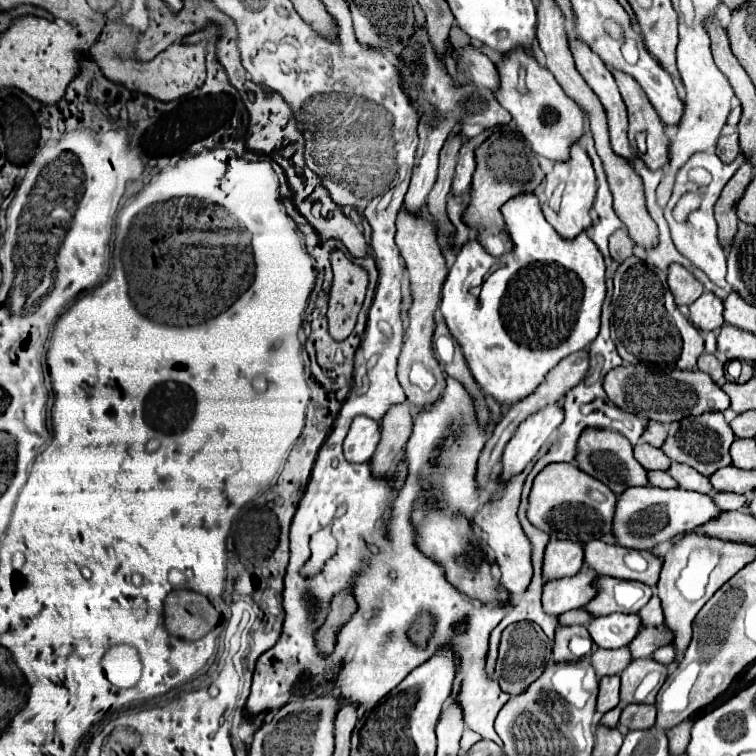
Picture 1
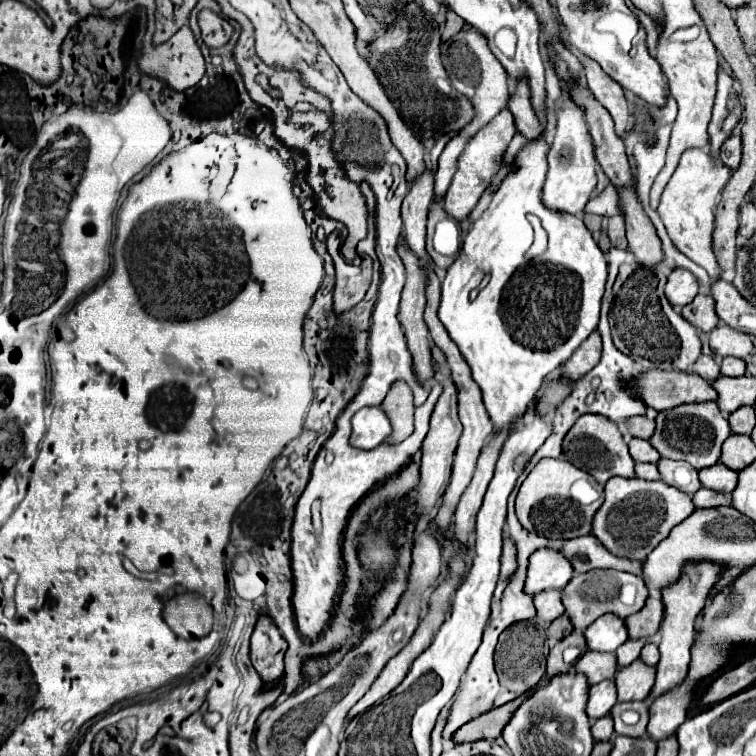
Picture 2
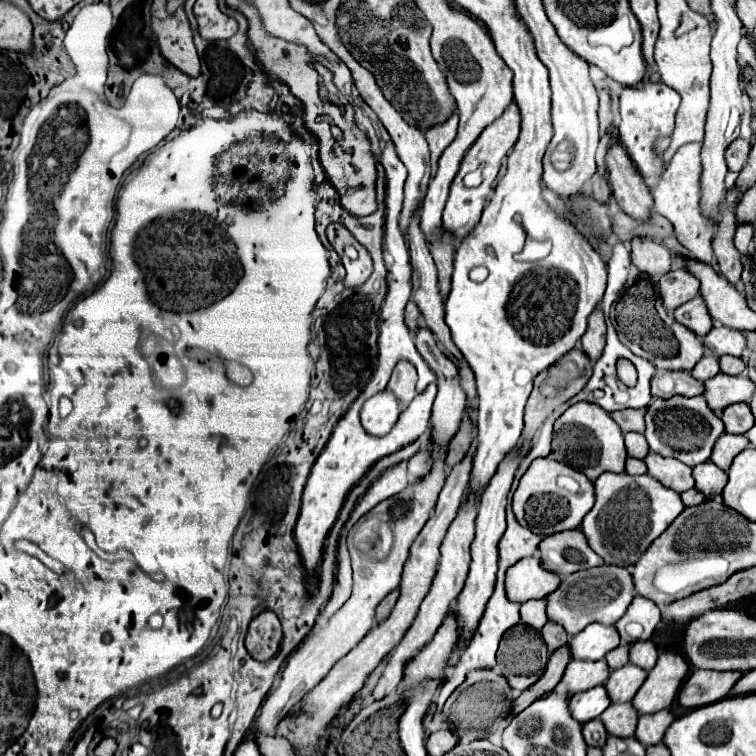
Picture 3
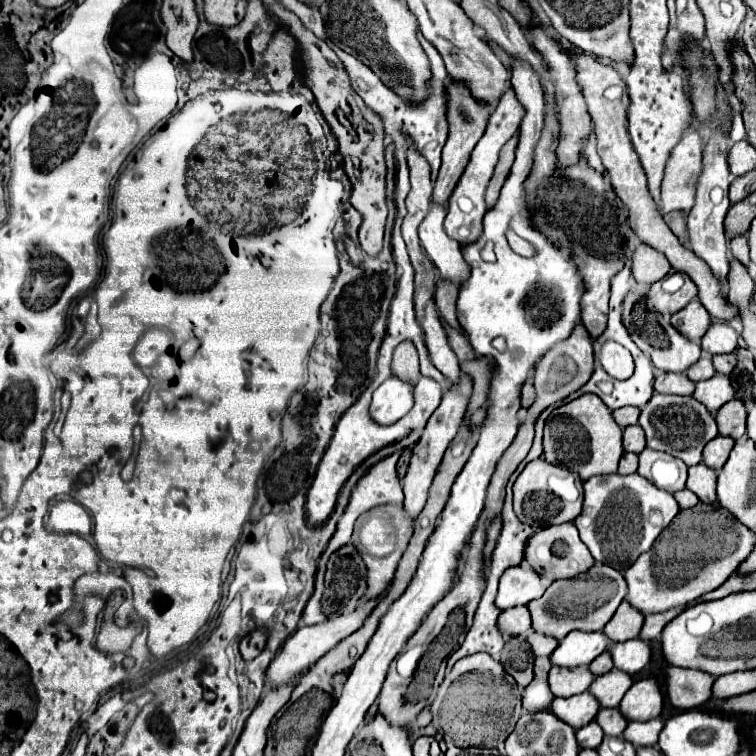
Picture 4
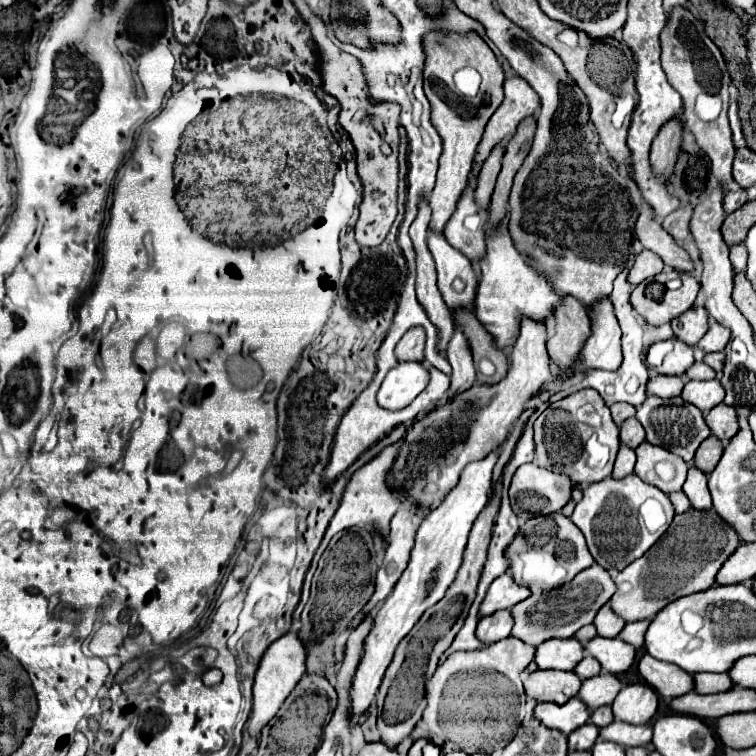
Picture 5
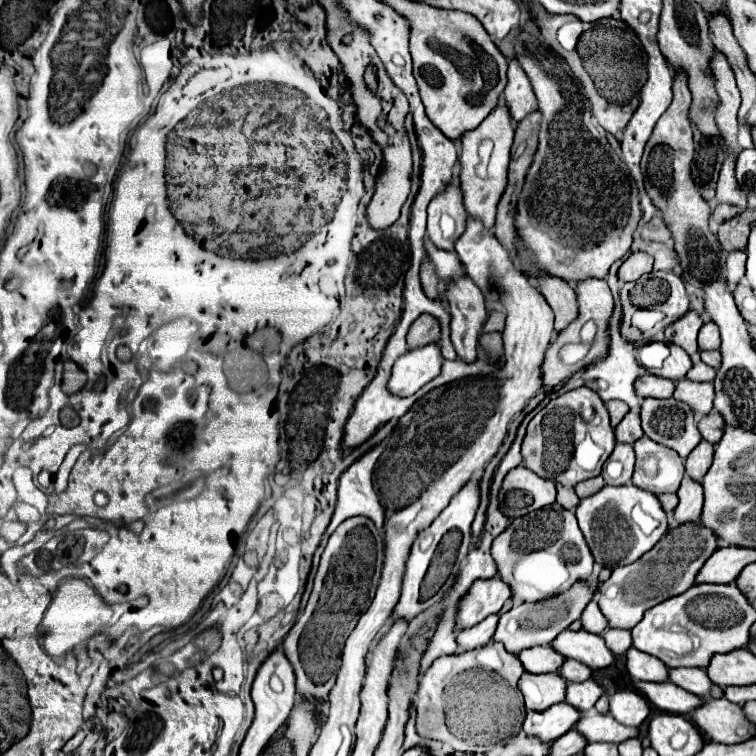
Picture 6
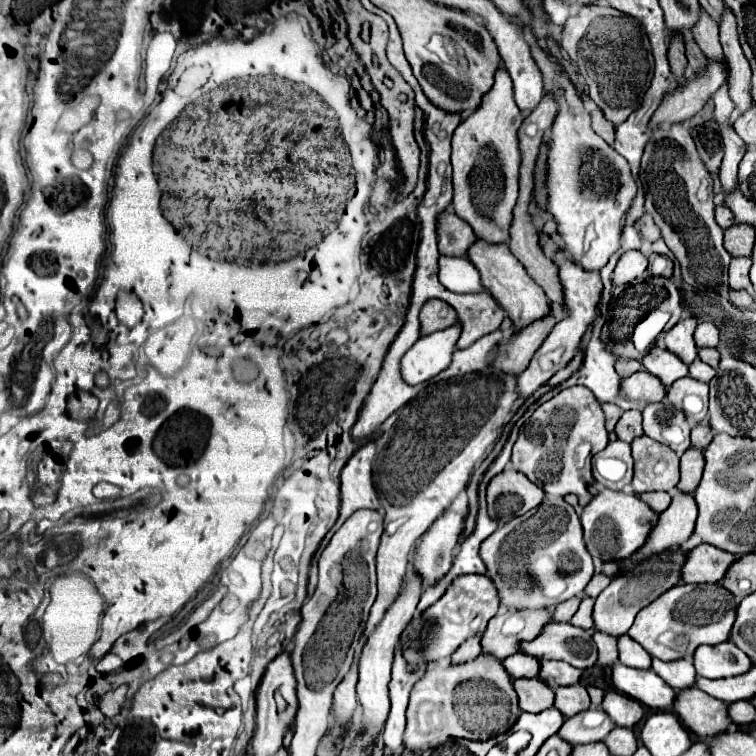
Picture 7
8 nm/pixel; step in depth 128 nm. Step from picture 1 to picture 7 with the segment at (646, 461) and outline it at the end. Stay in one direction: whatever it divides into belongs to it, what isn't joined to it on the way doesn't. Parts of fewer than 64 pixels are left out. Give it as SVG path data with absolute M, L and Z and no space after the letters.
M628 410L620 416L618 424L616 424L616 434L620 440L631 443L634 438L644 434L642 428L642 412L640 410Z

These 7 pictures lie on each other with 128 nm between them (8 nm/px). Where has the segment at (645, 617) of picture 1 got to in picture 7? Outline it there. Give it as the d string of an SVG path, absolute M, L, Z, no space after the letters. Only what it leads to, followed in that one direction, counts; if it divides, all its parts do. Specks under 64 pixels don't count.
M586 596L586 598L580 602L580 608L576 610L576 614L572 616L570 622L572 622L574 626L578 626L578 628L590 630L590 628L594 626L594 622L592 622L592 604L594 604L594 600Z

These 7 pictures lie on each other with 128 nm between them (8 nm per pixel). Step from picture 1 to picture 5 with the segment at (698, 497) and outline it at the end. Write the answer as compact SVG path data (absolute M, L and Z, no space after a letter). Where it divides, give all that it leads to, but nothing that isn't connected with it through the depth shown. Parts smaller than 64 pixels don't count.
M636 474L624 478L624 480L614 480L614 478L604 478L596 484L590 484L586 488L582 488L584 496L582 500L576 504L574 514L572 514L572 522L582 530L586 542L588 542L588 550L594 556L594 560L610 570L624 570L624 566L628 566L632 560L644 556L644 552L664 534L666 528L660 528L658 532L648 532L646 526L638 520L638 506L648 500L654 498L662 504L668 522L672 522L674 516L674 508L668 500L668 496L662 490L656 490L656 486L648 486L646 482L642 482Z

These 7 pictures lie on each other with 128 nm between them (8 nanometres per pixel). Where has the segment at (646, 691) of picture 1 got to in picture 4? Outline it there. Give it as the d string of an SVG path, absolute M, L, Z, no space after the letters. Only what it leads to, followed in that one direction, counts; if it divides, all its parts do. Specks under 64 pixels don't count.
M610 670L606 674L600 674L590 684L588 692L600 702L600 706L618 706L624 692L632 686L632 676L620 670Z

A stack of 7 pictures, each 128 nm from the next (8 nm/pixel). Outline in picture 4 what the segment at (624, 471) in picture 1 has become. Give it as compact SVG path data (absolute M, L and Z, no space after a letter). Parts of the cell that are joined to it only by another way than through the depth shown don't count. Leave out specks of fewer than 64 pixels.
M582 394L568 404L554 408L546 420L544 460L576 472L582 482L592 476L616 472L622 452L622 428L616 424L612 412L596 394Z

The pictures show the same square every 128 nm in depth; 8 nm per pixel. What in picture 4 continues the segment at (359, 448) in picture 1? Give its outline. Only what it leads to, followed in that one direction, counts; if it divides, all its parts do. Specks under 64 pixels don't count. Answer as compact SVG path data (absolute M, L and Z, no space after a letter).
M390 376L384 380L370 404L370 414L378 424L392 424L402 418L414 406L414 384L404 382L398 376Z

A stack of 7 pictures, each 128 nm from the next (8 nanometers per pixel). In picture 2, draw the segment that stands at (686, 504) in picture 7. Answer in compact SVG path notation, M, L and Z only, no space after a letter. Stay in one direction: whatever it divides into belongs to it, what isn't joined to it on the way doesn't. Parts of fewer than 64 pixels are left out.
M722 462L700 470L700 482L704 488L710 488L720 494L730 494L732 486L736 486L736 472L726 468Z

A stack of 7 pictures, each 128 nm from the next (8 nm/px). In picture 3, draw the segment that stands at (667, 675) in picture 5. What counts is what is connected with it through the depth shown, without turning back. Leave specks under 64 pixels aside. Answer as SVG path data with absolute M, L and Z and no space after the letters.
M692 670L680 688L678 704L684 708L700 708L728 696L732 684L742 672L716 672L716 670Z

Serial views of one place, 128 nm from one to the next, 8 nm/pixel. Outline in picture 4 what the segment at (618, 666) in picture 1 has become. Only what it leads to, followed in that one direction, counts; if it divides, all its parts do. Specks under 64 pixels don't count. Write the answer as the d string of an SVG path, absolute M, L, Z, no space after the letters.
M552 666L548 672L548 686L554 696L574 696L582 694L590 682L594 680L592 672L588 672L588 666L578 666L578 668L558 668Z

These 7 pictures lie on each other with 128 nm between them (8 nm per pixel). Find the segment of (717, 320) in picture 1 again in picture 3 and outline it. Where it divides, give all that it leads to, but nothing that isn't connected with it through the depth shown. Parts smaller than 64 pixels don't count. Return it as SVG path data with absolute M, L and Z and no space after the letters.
M696 296L692 302L686 302L680 308L676 308L674 318L686 328L690 328L698 338L706 336L706 332L710 332L712 328L712 318L708 314L708 308L702 296Z

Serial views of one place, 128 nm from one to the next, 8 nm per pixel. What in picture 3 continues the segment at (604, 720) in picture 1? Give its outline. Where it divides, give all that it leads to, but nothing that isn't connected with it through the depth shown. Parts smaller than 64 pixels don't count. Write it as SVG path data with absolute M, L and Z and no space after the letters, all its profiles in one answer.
M594 718L592 722L586 722L582 726L582 734L584 734L584 740L586 740L588 746L598 746L598 748L604 746L604 740L608 736L604 724L598 718Z

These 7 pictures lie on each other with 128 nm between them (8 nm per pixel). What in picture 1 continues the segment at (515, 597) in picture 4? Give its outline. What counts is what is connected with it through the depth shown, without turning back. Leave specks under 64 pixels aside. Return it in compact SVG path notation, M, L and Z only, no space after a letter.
M558 540L546 546L542 562L542 576L546 582L576 576L580 568L582 568L582 544Z

